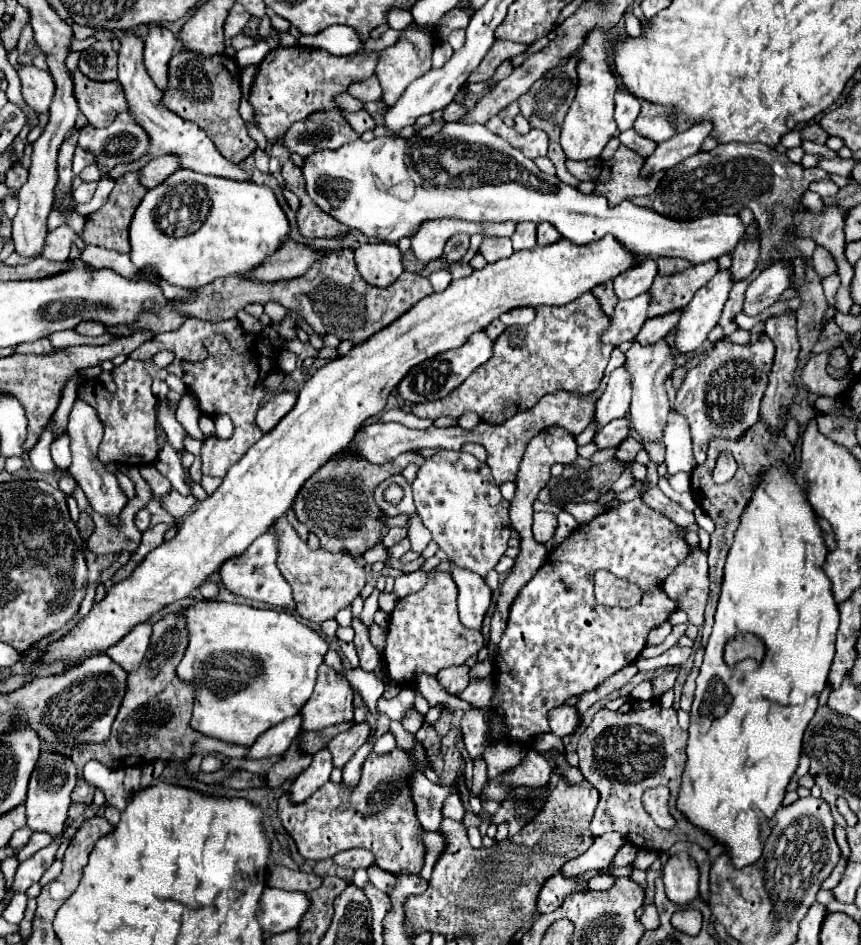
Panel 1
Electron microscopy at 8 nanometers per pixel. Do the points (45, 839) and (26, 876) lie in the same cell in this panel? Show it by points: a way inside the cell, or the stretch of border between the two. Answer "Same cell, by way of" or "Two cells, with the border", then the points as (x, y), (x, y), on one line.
Two cells, with the border (20, 862), (24, 862), (24, 860), (33, 856), (38, 850), (49, 846), (52, 843), (53, 837)

